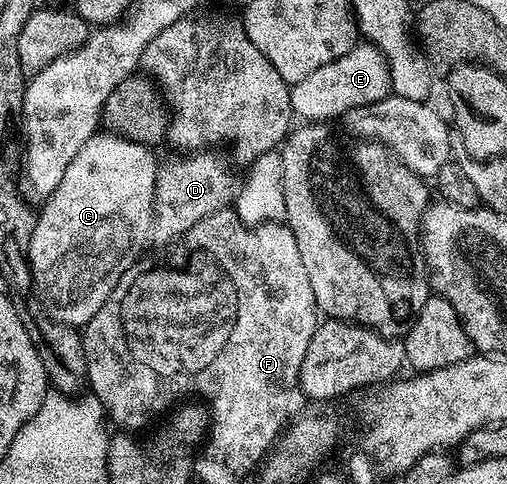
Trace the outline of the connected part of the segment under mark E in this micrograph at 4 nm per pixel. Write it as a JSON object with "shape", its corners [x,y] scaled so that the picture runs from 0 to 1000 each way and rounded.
{"shape":[[[706,91],[669,124],[637,132],[623,149],[613,149],[606,165],[576,171],[570,196],[574,223],[588,246],[611,252],[647,254],[649,244],[671,246],[684,229],[702,219],[730,219],[748,207],[769,200],[767,134],[763,124],[726,91]]]}

